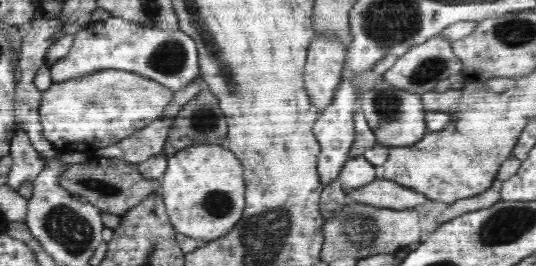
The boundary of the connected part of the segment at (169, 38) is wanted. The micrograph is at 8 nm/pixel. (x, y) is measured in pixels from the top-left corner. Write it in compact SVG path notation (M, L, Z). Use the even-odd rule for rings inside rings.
M111 16L106 21L91 21L74 36L75 43L68 56L49 68L53 83L76 80L76 77L104 69L116 69L151 77L151 80L167 85L167 88L176 92L202 75L195 40L179 28L161 29Z

